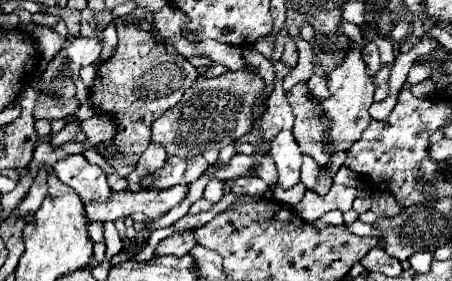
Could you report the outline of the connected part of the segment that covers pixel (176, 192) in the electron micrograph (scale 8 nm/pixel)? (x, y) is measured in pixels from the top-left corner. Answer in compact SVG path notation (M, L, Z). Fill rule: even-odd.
M176 185L164 191L118 191L112 193L108 203L88 203L86 215L90 221L116 221L118 217L130 217L144 213L150 221L166 215L188 195L188 185Z

